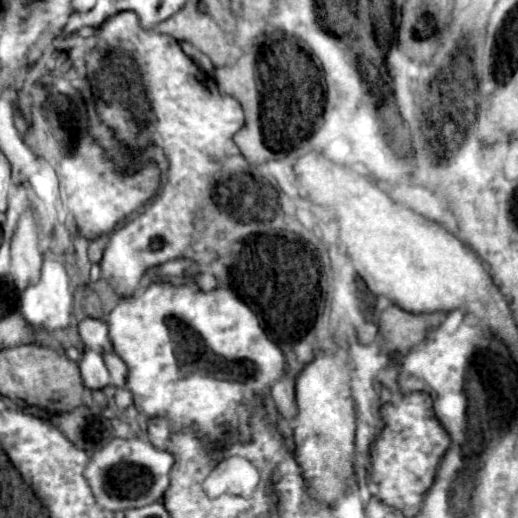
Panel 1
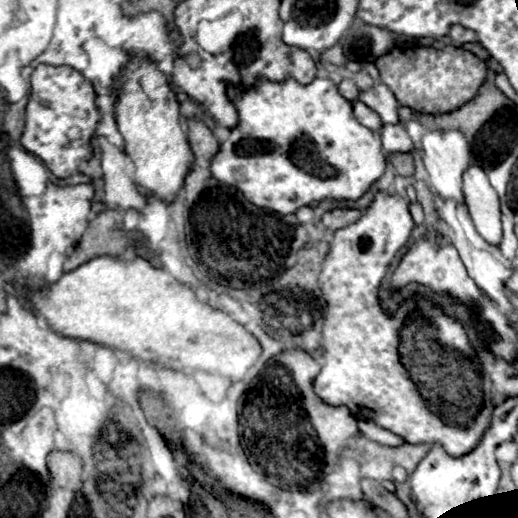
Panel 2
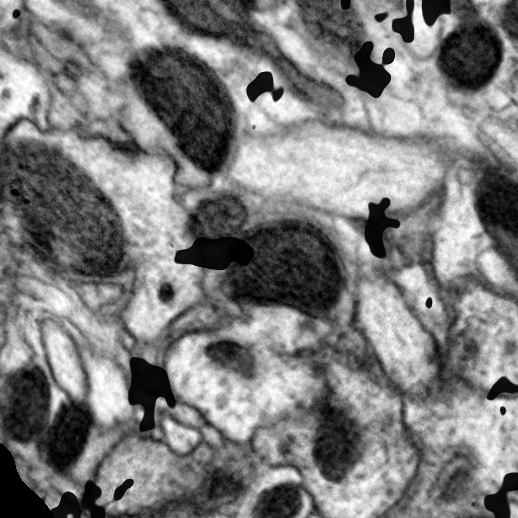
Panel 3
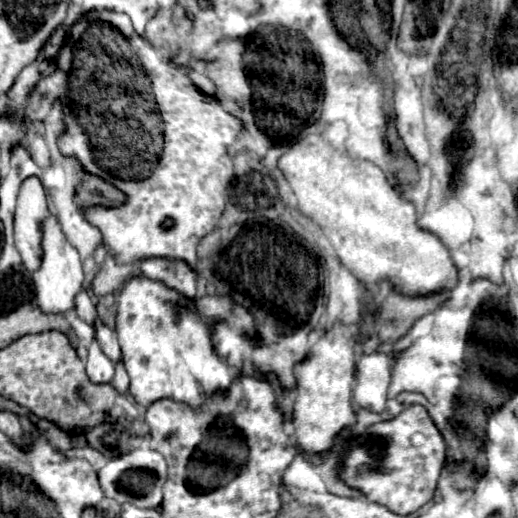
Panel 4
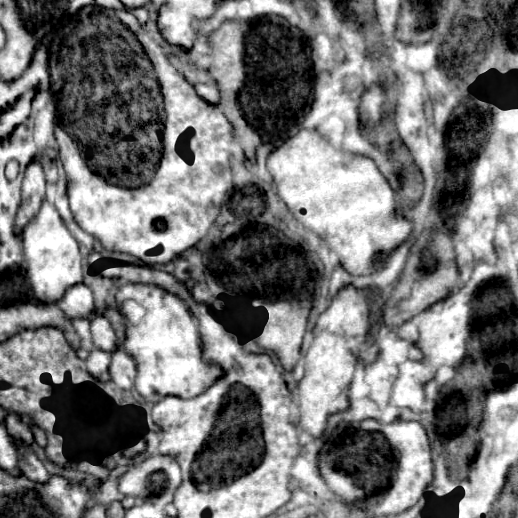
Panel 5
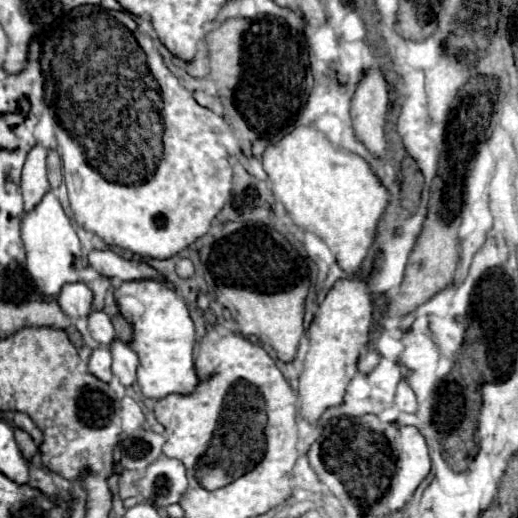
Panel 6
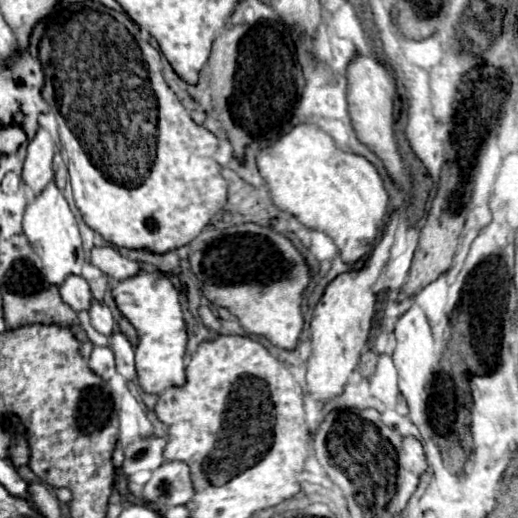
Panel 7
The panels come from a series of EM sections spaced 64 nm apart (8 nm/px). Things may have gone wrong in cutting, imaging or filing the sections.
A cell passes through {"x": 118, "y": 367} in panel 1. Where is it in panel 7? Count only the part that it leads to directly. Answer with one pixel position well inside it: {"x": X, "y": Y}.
{"x": 102, "y": 317}

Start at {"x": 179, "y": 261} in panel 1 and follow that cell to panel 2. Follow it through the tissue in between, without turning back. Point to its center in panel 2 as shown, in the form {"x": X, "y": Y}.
{"x": 333, "y": 220}

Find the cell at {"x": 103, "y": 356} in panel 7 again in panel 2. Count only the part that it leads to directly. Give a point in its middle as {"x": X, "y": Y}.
{"x": 378, "y": 97}

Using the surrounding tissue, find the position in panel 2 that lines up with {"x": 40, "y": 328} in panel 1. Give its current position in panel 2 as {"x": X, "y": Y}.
{"x": 444, "y": 125}

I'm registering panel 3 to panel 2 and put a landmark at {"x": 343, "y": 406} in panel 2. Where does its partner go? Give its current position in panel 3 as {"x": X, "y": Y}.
{"x": 143, "y": 148}

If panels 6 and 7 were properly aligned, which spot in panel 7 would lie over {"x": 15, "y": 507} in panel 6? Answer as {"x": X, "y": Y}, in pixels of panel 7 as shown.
{"x": 6, "y": 510}

